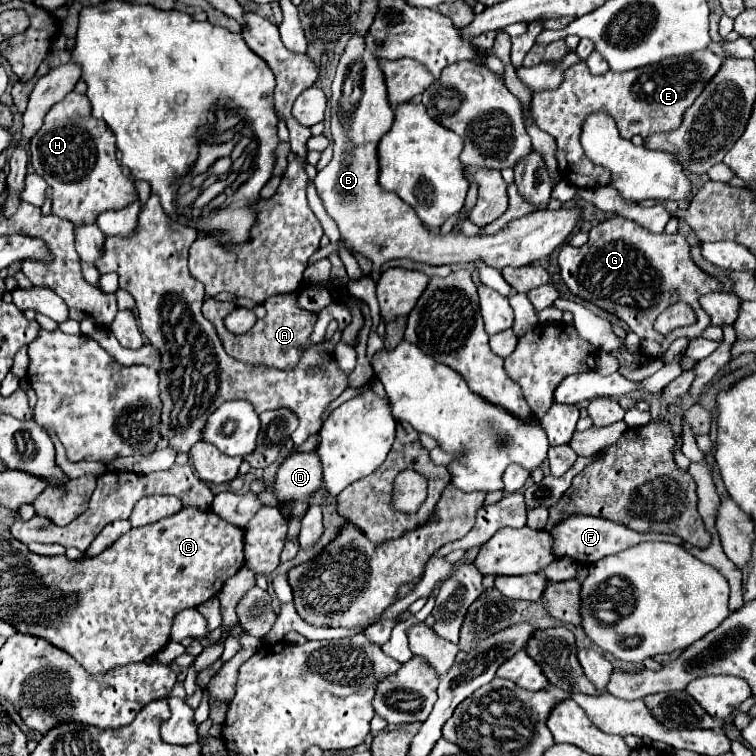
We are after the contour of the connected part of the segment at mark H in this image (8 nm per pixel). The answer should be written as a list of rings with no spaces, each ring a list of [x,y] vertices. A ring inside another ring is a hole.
[[[69,93],[63,101],[55,103],[43,119],[41,129],[31,139],[31,165],[35,173],[41,175],[51,187],[51,201],[53,201],[53,215],[69,219],[75,225],[81,223],[95,223],[97,215],[103,211],[117,211],[127,207],[137,199],[137,191],[131,179],[127,179],[121,171],[121,165],[115,157],[115,135],[109,131],[105,121],[99,121],[91,115],[91,105],[87,95]]]

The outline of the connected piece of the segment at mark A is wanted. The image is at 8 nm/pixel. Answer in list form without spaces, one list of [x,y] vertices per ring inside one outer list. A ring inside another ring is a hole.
[[[289,293],[289,295],[277,295],[273,299],[267,299],[265,303],[267,309],[267,317],[259,319],[253,327],[253,331],[245,333],[245,335],[233,335],[229,331],[223,329],[223,319],[225,315],[233,309],[233,303],[223,303],[223,301],[215,301],[215,299],[207,299],[203,303],[203,315],[205,319],[209,319],[215,327],[215,331],[219,333],[225,351],[235,357],[237,361],[245,361],[245,363],[263,363],[263,365],[271,365],[277,369],[289,369],[295,367],[299,361],[299,355],[309,349],[309,335],[313,331],[313,325],[317,321],[315,313],[303,311],[297,307],[297,293]]]

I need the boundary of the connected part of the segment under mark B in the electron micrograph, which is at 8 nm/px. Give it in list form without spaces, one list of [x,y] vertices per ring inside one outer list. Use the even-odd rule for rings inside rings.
[[[357,31],[351,35],[339,59],[331,91],[331,133],[335,153],[331,163],[317,173],[315,187],[327,213],[339,225],[343,241],[373,261],[370,276],[375,284],[381,277],[381,265],[401,257],[425,265],[459,265],[481,259],[485,265],[499,271],[507,265],[525,267],[541,257],[547,257],[555,247],[559,247],[579,221],[581,209],[577,207],[559,211],[547,209],[515,219],[493,235],[465,237],[463,233],[429,233],[421,219],[417,219],[413,207],[401,203],[399,195],[379,187],[377,145],[393,125],[393,109],[387,101],[385,75],[379,65],[379,55],[367,49],[365,35],[359,35]]]

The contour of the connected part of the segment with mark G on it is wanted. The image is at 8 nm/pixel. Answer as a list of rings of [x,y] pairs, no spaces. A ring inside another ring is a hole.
[[[611,217],[595,225],[589,231],[589,241],[581,249],[563,245],[557,263],[571,293],[625,321],[627,327],[641,339],[641,355],[649,359],[661,359],[669,345],[679,337],[701,337],[701,333],[711,325],[711,319],[701,309],[699,297],[705,293],[723,291],[721,281],[713,279],[693,263],[689,255],[689,243],[681,233],[655,235],[623,217]],[[677,301],[687,301],[697,311],[697,323],[693,327],[677,329],[667,337],[657,335],[653,329],[655,319]]]

